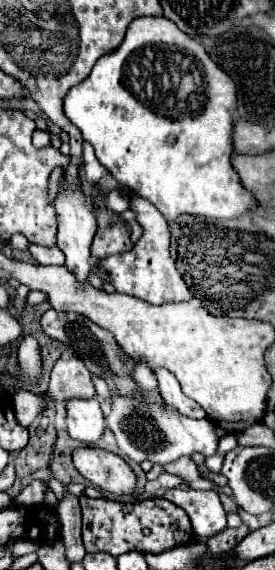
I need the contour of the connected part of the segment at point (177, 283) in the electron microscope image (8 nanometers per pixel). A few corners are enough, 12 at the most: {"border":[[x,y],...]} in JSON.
{"border":[[131,194],[143,236],[99,262],[117,292],[149,304],[193,294],[167,220]]}

